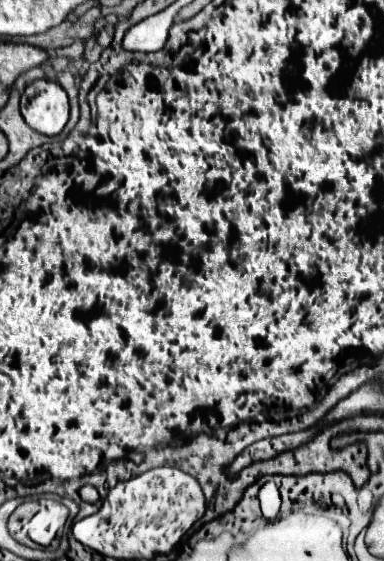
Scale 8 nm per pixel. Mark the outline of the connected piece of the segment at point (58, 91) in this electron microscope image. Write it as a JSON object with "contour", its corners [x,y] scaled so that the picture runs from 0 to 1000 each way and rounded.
{"contour":[[[99,141],[68,152],[57,176],[63,216],[109,241],[151,241],[177,216],[177,173],[151,144]]]}

